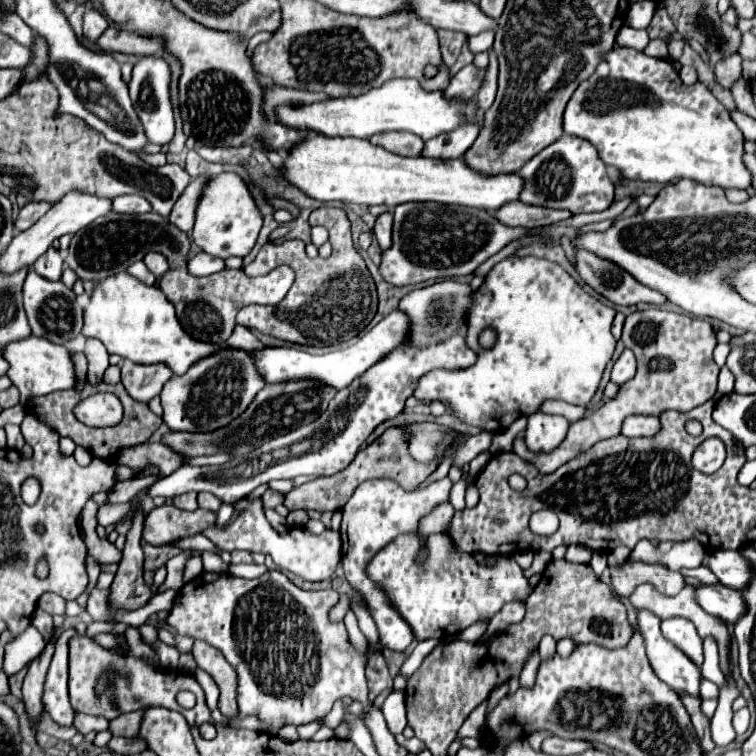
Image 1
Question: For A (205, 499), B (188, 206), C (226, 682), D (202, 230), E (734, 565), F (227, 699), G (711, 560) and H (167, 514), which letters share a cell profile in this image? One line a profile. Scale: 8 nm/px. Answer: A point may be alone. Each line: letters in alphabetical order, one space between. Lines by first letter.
A
B
C F
D
E G
H

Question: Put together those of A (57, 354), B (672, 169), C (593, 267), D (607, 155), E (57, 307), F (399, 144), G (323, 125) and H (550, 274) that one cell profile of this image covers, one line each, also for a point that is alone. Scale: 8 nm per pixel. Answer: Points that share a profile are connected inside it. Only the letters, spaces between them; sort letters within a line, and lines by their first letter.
A
B D
C
E
F
G
H

